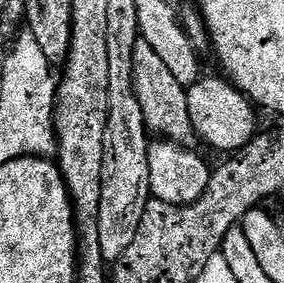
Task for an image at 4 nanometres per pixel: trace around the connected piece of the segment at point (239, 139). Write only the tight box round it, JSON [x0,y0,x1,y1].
[187,77,257,153]

